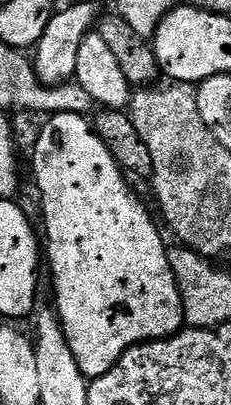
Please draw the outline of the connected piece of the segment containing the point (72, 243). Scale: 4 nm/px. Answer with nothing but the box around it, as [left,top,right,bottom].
[34,114,184,379]

